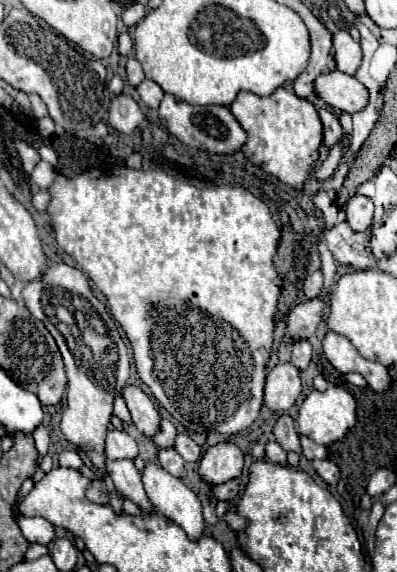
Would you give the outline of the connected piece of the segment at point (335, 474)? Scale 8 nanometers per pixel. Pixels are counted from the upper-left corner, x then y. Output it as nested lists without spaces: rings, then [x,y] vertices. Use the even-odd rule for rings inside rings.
[[[314,459],[314,461],[312,461],[312,467],[314,467],[314,471],[322,477],[322,481],[324,481],[326,485],[336,487],[336,483],[338,483],[338,479],[340,479],[340,471],[338,471],[338,467],[336,467],[330,459],[322,459],[322,461]]]

